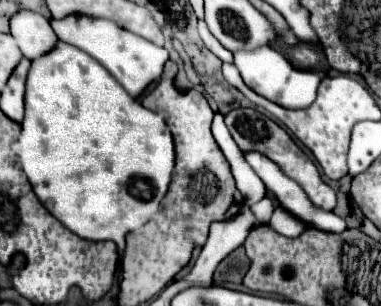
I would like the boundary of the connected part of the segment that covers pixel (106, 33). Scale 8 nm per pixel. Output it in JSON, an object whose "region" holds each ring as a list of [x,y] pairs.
{"region":[[[66,16],[62,20],[52,20],[50,24],[62,42],[72,44],[80,48],[82,52],[90,54],[94,60],[98,60],[134,98],[150,82],[160,78],[164,62],[168,60],[168,52],[164,48],[116,26],[112,20],[100,20],[100,18],[90,18],[90,16]]]}

